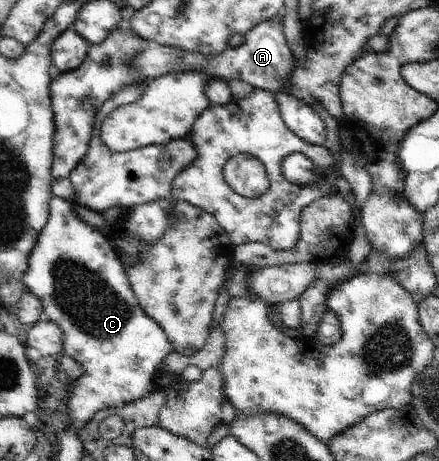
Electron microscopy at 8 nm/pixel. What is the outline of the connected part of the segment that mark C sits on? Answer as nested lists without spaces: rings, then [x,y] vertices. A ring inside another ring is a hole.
[[[58,197],[49,203],[47,224],[28,265],[23,284],[41,301],[44,318],[62,330],[65,354],[84,370],[73,383],[65,410],[76,431],[98,410],[124,407],[159,390],[159,366],[173,347],[162,328],[139,307],[111,242],[78,218],[72,203]]]

